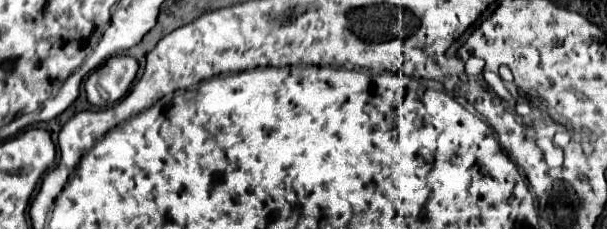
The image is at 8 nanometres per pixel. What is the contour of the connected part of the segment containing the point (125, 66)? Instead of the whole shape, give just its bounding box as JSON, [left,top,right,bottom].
[85,56,137,106]

